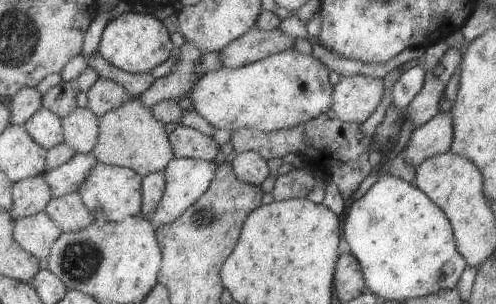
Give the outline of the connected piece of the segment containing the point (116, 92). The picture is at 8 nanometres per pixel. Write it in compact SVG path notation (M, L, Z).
M98 78L89 87L86 96L86 108L95 113L98 118L132 99L120 84L106 78Z

